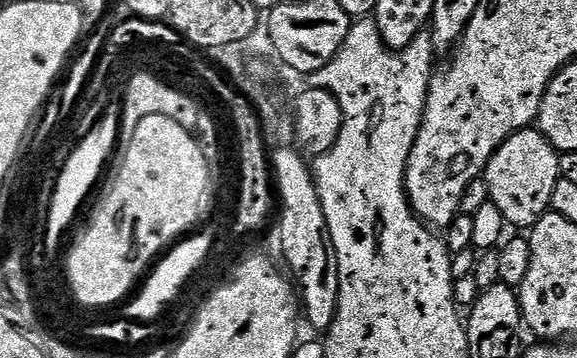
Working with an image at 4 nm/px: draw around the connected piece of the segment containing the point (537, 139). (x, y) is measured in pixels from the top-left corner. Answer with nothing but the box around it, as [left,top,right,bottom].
[485,128,560,231]

